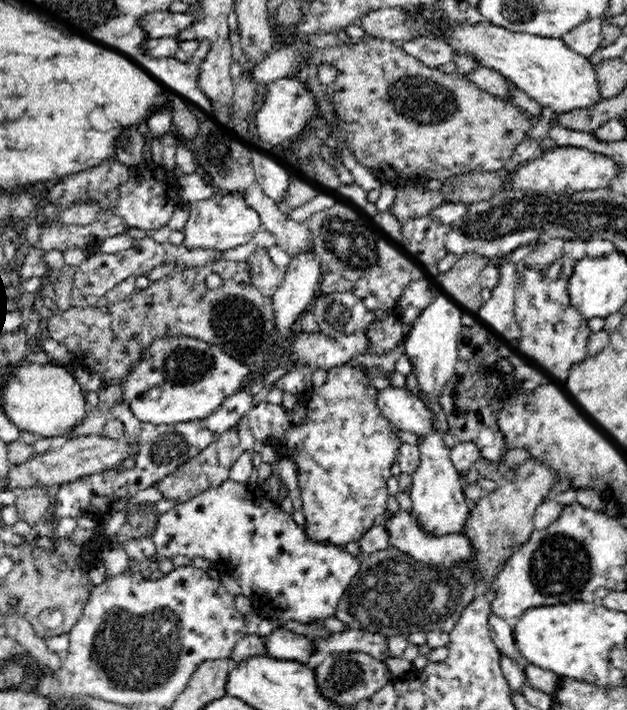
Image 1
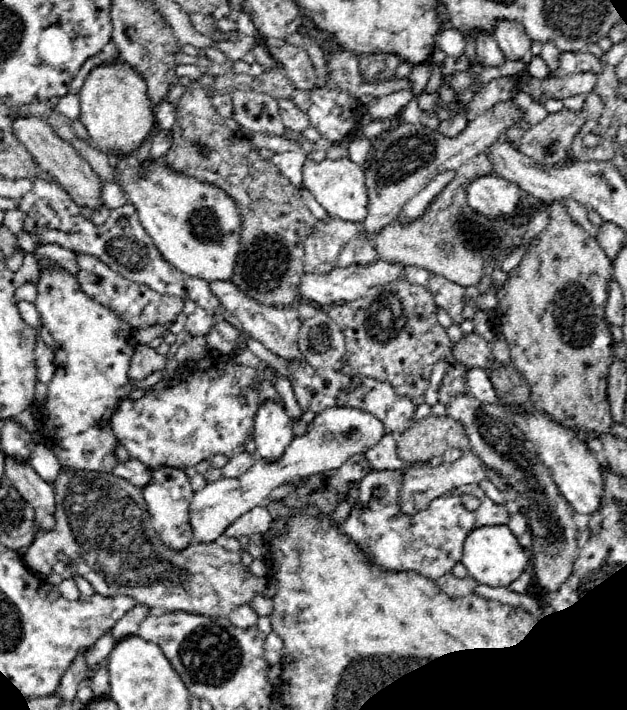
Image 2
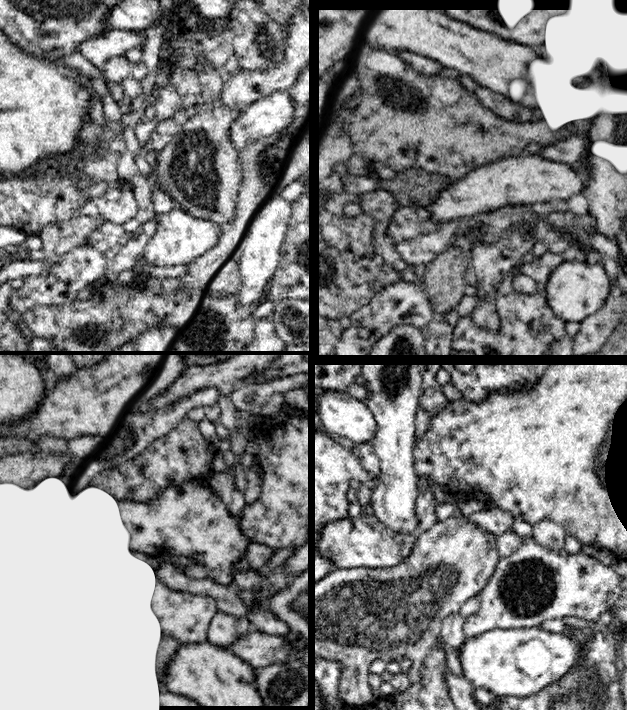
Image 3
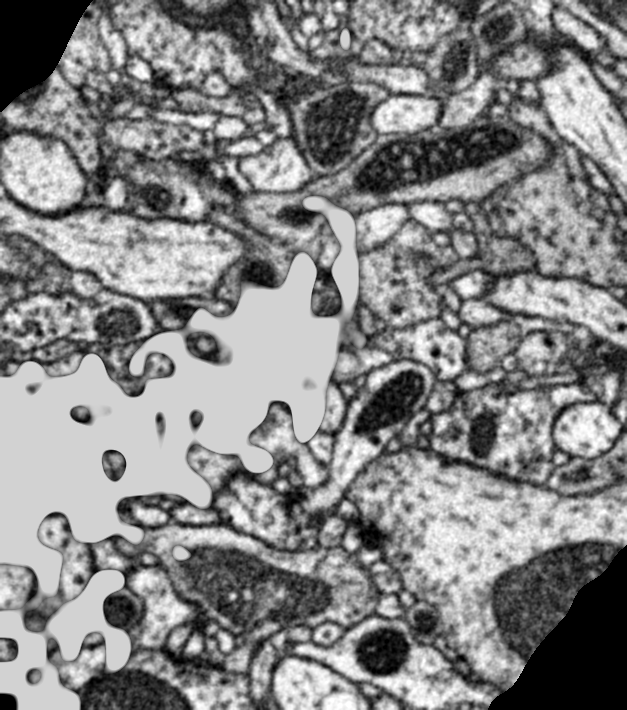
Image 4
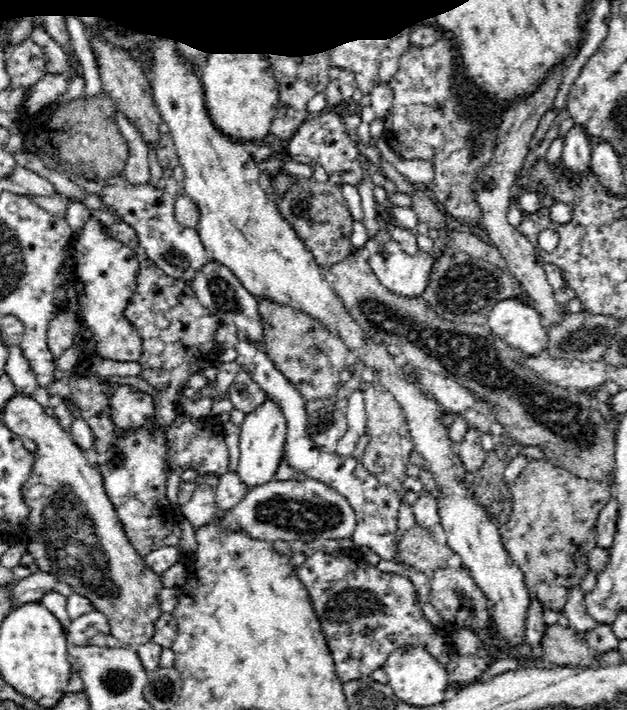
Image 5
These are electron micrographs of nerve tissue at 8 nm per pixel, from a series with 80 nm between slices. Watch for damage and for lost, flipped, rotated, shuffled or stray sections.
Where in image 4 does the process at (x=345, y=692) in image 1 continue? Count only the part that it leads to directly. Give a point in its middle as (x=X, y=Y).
(x=113, y=613)

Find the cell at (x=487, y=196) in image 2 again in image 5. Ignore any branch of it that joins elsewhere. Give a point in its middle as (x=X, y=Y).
(x=520, y=324)

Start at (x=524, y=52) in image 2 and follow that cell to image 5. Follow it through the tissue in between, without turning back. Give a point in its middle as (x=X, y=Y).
(x=604, y=162)

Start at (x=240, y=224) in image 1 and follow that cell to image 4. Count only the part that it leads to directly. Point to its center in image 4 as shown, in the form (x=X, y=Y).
(x=281, y=168)

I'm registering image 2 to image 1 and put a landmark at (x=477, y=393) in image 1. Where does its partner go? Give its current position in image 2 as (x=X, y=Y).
(x=319, y=501)

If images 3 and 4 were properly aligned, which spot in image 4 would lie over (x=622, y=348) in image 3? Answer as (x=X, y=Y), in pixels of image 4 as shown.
(x=591, y=507)

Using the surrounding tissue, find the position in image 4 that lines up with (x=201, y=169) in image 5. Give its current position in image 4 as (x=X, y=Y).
(x=63, y=243)

